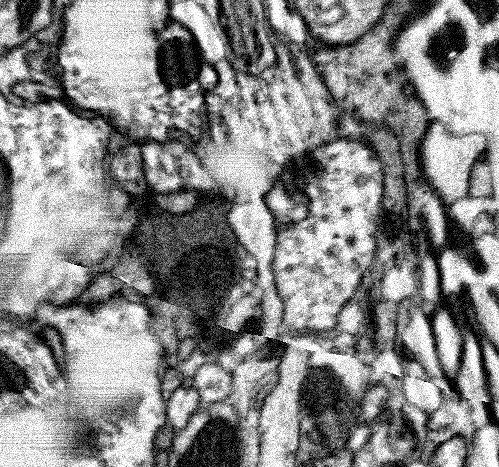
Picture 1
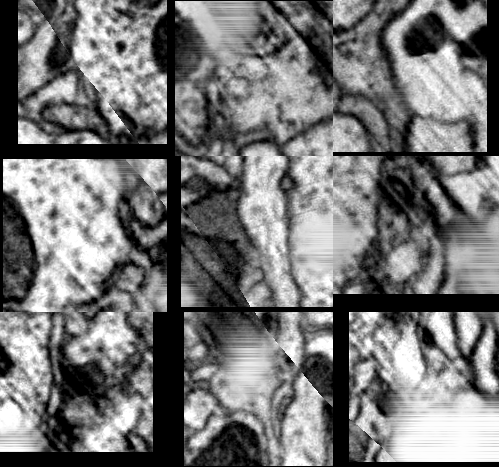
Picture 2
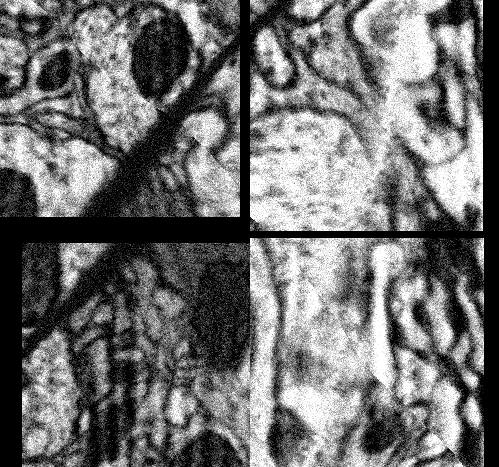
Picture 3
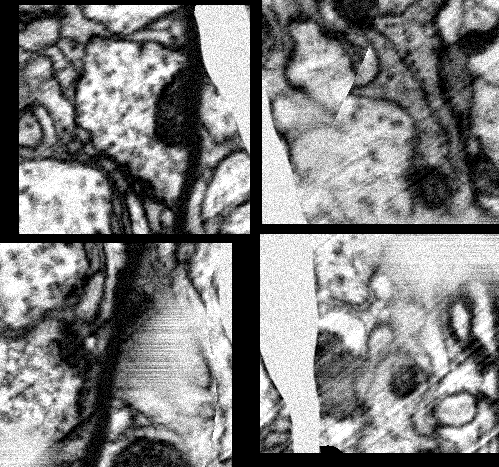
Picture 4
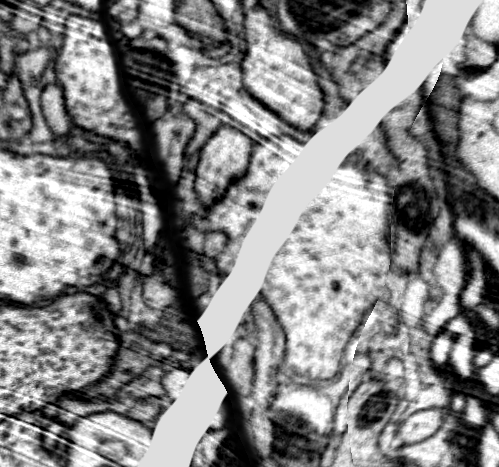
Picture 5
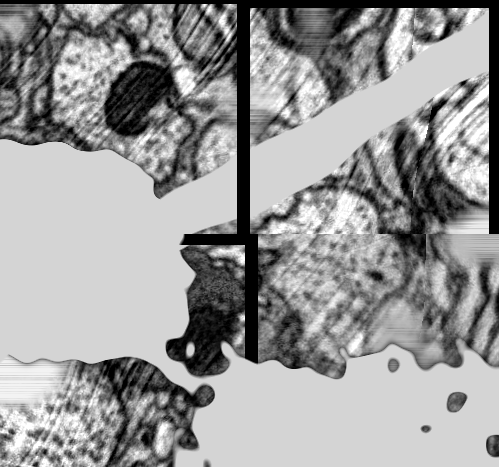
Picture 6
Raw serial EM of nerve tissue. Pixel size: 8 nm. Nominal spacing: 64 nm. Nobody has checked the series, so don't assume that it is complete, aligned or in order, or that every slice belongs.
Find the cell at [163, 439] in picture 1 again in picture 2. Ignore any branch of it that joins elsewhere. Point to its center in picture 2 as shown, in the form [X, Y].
[148, 421]

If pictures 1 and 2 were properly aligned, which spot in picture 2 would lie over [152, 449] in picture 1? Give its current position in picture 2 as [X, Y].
[135, 436]

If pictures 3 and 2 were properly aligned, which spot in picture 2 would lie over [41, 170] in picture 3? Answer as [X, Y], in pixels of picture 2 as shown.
[22, 189]

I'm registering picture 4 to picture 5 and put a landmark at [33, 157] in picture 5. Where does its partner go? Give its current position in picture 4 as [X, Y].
[40, 162]

